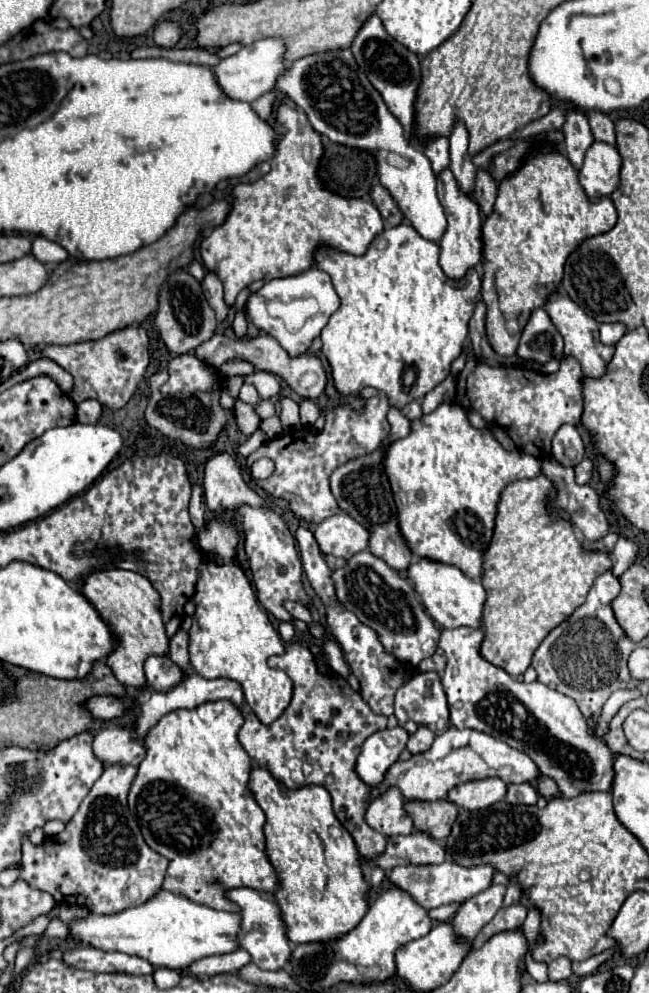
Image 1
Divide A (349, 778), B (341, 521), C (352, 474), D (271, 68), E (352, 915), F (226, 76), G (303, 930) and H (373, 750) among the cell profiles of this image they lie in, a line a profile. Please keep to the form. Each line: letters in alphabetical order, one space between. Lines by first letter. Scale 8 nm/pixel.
A
B
C
D F
E G
H

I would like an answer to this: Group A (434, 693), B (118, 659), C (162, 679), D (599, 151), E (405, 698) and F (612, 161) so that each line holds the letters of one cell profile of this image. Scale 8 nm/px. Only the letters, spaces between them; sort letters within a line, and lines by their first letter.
A E
B
C
D F

